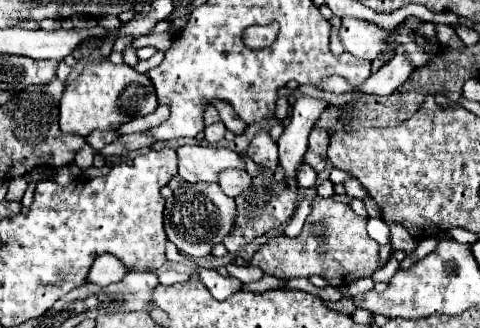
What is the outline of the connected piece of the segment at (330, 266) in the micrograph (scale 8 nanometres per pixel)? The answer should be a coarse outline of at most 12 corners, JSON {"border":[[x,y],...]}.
{"border":[[314,196],[296,238],[252,264],[282,280],[348,286],[382,268],[368,218]]}

